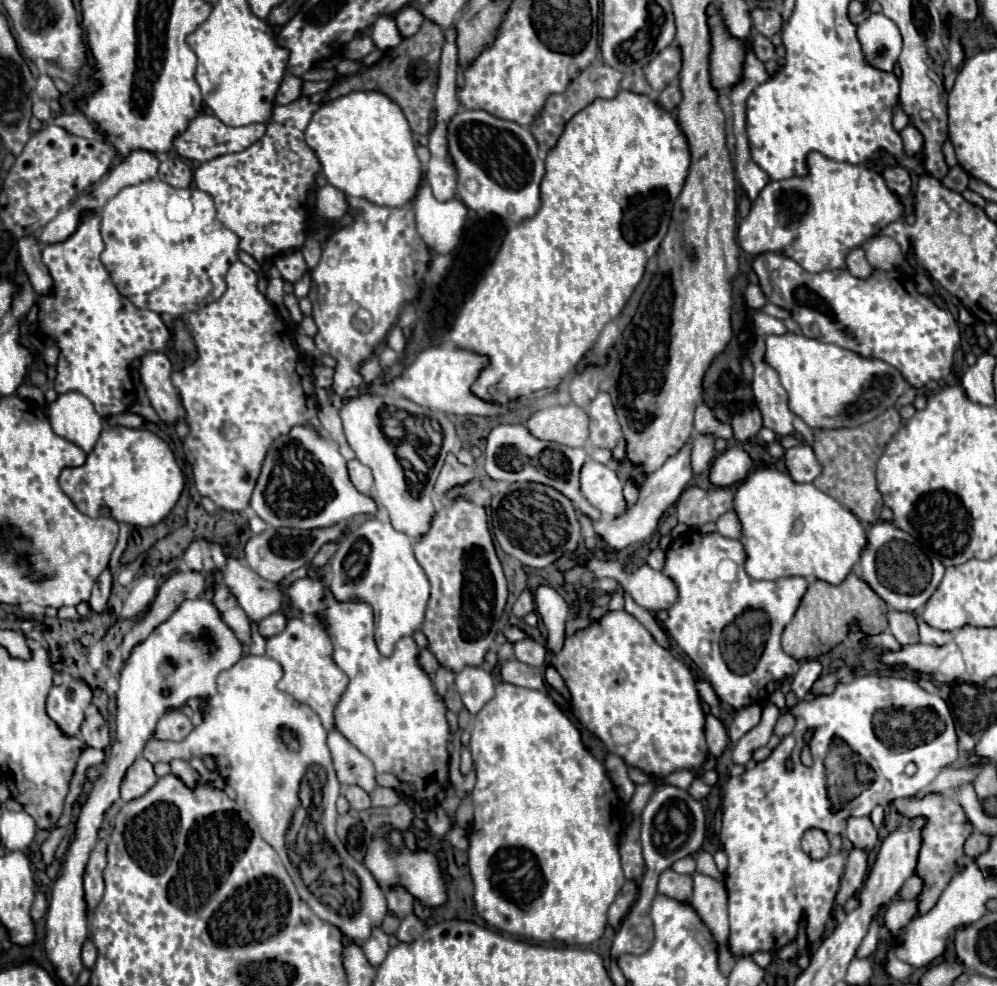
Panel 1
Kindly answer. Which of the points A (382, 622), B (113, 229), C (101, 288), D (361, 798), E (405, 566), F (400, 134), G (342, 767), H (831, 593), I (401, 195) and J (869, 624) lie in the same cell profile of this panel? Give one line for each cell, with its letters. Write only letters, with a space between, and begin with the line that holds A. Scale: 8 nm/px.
A E
B
C
D
F I
G
H J

